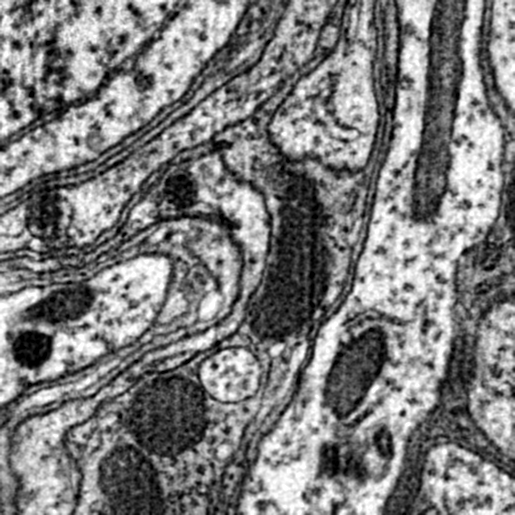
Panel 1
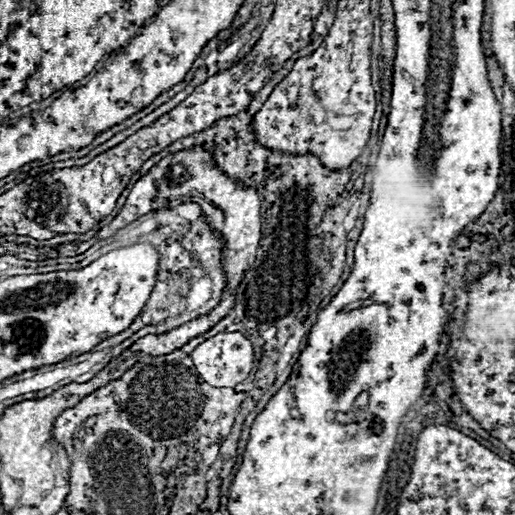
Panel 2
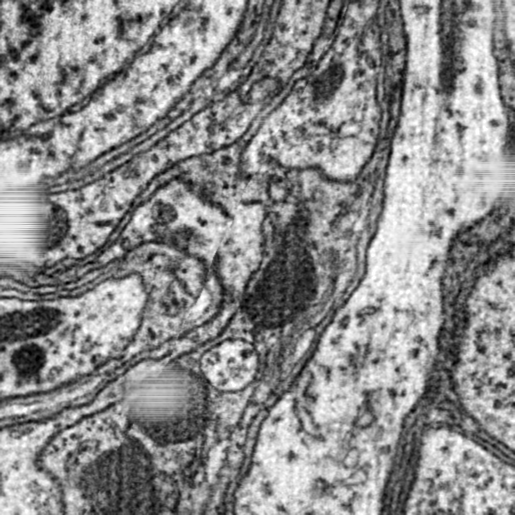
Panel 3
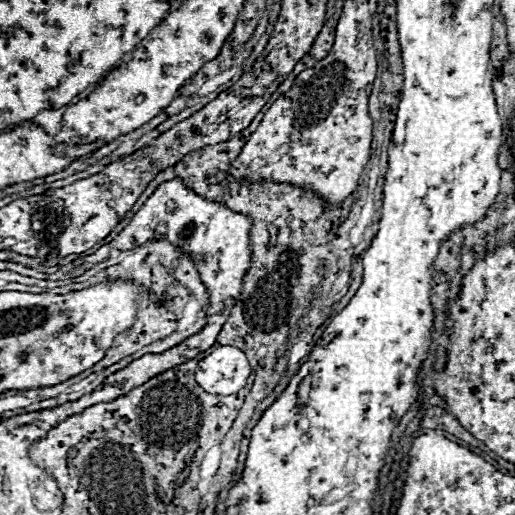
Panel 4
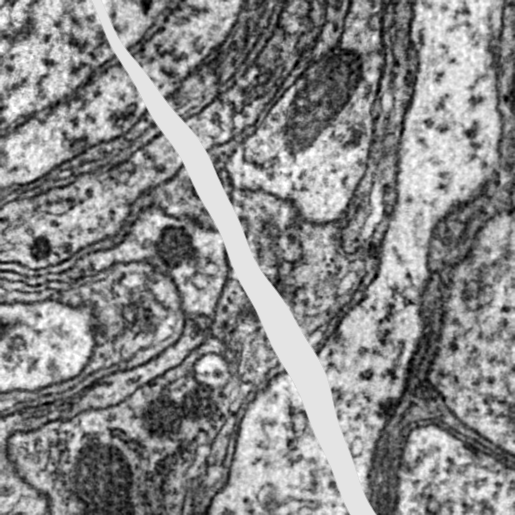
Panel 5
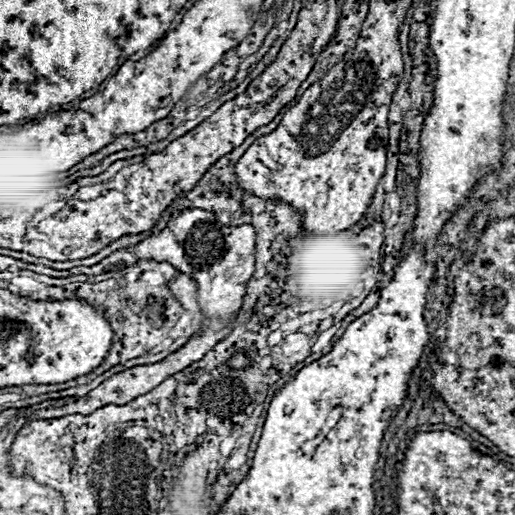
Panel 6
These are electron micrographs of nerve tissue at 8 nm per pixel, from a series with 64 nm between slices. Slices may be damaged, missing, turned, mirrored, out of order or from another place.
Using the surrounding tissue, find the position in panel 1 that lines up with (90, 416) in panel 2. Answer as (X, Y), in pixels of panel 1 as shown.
(94, 431)

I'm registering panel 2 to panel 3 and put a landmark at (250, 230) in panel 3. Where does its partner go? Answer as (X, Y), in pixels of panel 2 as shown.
(241, 223)

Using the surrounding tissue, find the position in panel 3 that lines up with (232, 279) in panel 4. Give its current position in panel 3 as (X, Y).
(237, 271)

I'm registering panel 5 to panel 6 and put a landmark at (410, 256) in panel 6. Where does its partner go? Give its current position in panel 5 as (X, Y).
(396, 250)

